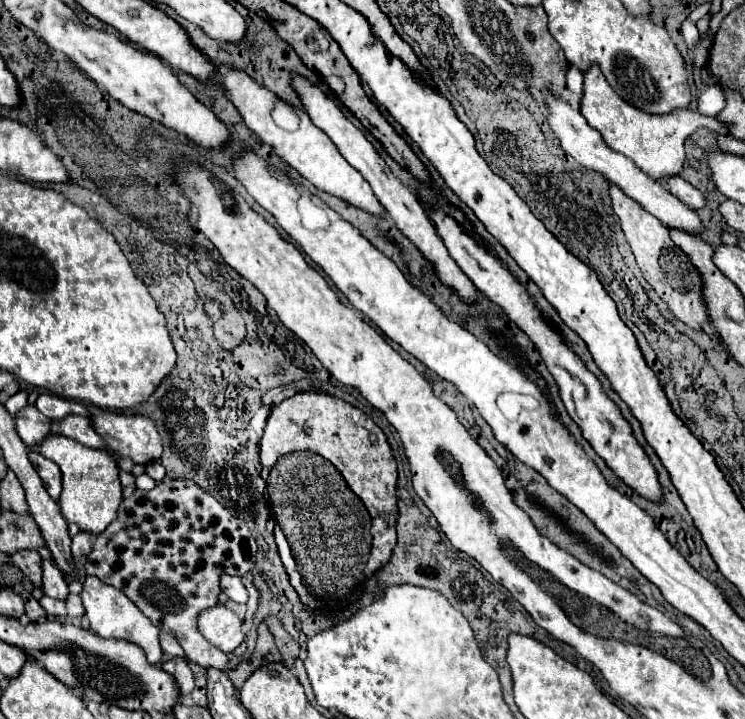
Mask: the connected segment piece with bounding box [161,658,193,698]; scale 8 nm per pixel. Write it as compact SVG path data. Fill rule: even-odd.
M171 658L169 662L163 662L161 668L175 678L181 698L191 694L191 690L193 690L193 672L187 664L187 658Z

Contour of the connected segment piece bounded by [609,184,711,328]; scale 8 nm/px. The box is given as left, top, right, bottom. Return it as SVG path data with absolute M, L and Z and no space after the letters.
M609 184L609 194L613 200L615 214L621 220L621 228L627 236L627 242L637 258L637 266L641 268L647 282L667 302L667 306L679 320L683 320L691 328L709 328L711 320L707 316L707 308L701 298L703 284L699 280L699 272L689 262L689 258L671 242L669 230L657 218L651 218L651 214L647 214L647 210L643 210L637 202L631 202L631 198L627 198L627 194L619 190L619 186Z

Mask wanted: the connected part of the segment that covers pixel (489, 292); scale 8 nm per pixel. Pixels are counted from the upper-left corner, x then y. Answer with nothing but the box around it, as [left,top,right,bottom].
[429,210,661,500]

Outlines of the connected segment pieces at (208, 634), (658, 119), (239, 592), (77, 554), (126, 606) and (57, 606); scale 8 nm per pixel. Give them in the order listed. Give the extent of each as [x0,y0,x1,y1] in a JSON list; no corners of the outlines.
[[199,604,245,654],[581,66,727,180],[221,574,247,602],[73,532,91,558],[81,576,163,664],[39,596,67,618]]

